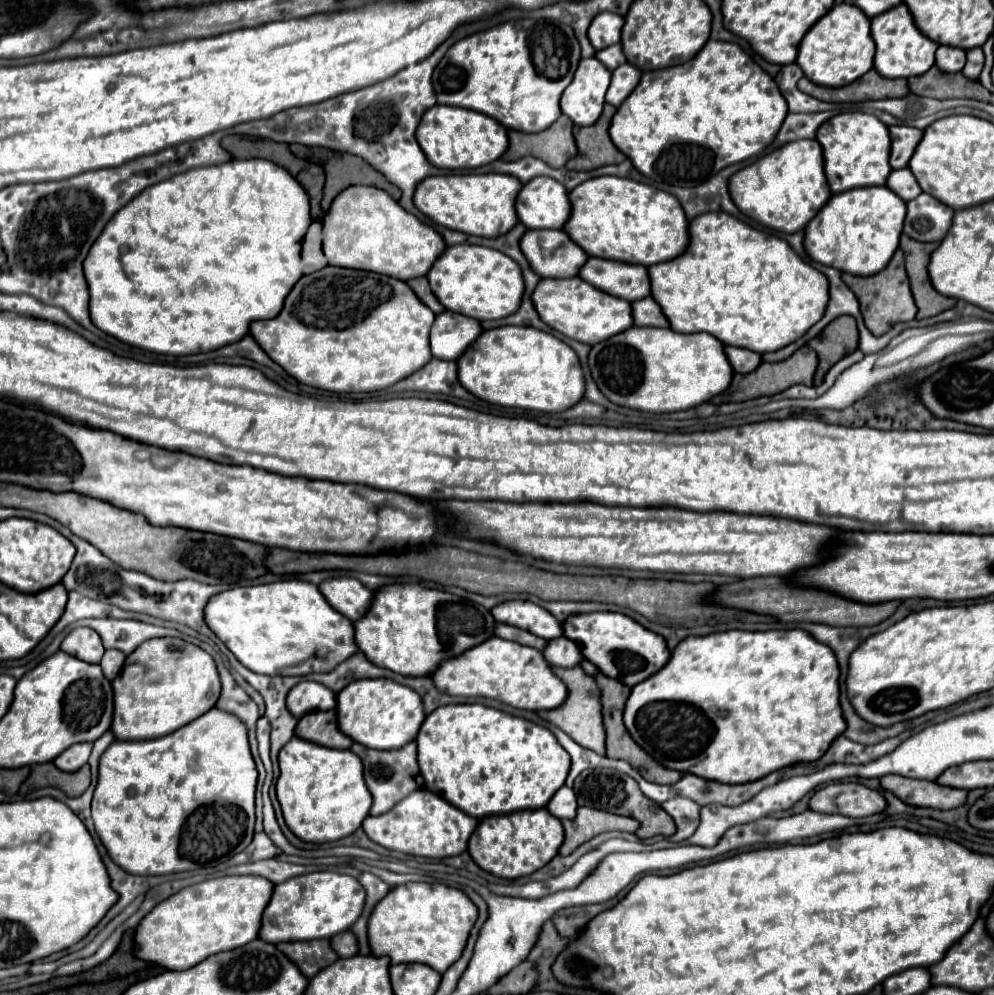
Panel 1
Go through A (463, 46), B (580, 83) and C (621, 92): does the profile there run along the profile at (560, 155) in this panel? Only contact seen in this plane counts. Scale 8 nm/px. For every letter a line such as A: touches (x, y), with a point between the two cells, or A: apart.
A: touches (535, 132)
B: touches (568, 118)
C: apart

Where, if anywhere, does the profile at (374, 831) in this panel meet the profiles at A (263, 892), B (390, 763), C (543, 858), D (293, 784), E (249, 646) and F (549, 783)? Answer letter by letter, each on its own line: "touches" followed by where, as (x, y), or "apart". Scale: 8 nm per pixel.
A: apart
B: touches (396, 803)
C: touches (470, 835)
D: touches (363, 820)
E: apart
F: touches (450, 803)

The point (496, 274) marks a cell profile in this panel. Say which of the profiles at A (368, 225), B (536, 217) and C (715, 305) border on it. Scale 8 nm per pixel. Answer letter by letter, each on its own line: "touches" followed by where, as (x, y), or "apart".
A: touches (435, 260)
B: apart
C: apart

